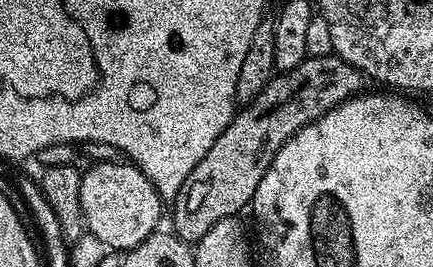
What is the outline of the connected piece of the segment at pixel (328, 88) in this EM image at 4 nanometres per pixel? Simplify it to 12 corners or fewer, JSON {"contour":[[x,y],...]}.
{"contour":[[337,54],[275,73],[172,200],[196,244],[251,205],[276,152],[363,93]]}

